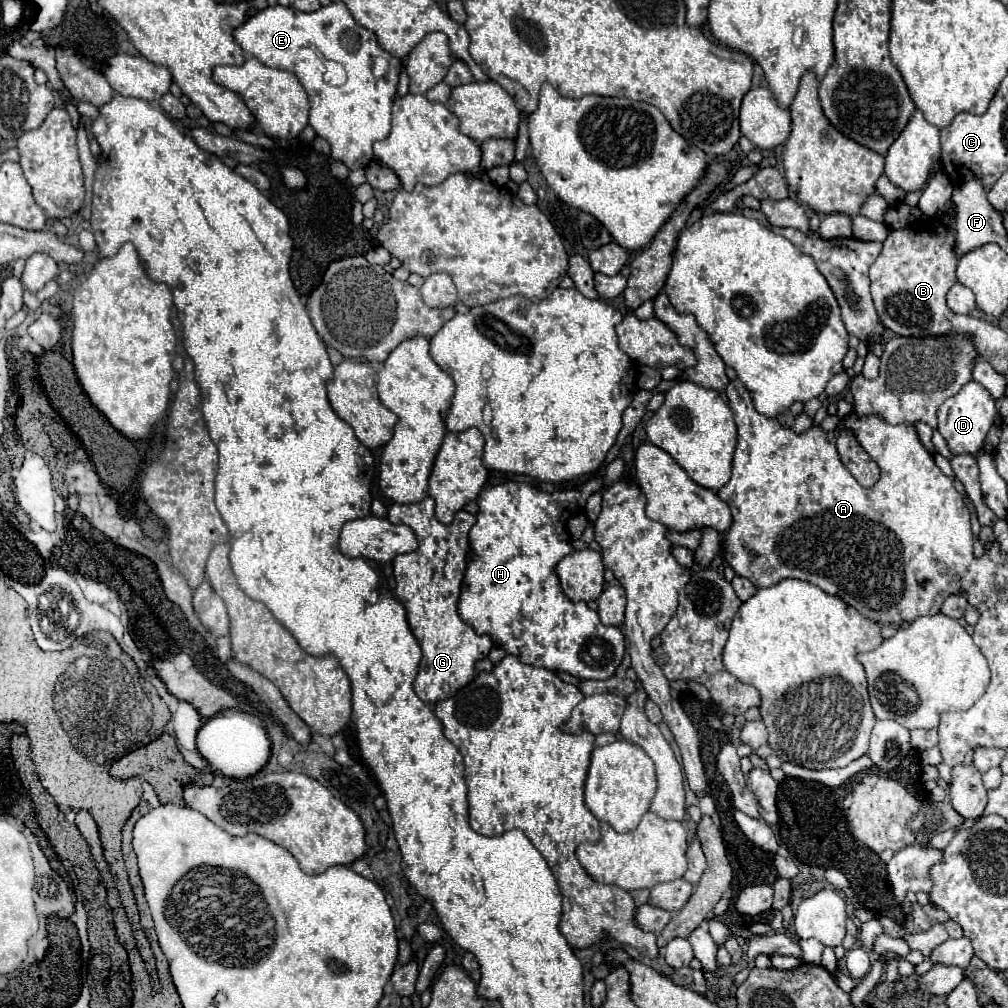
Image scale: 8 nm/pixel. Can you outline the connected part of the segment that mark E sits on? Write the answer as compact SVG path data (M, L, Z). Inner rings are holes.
M332 2L330 6L322 6L316 12L300 12L294 8L284 6L268 6L266 10L256 12L246 24L236 28L234 32L236 42L242 46L242 50L254 58L258 58L262 64L288 70L298 76L302 86L306 88L310 96L310 126L314 132L328 140L330 144L330 158L336 162L342 162L350 170L366 168L372 158L372 144L378 140L386 140L392 128L392 104L398 94L398 78L402 70L402 60L388 54L376 34L372 30L366 30L360 26L350 10L342 2ZM328 64L340 64L346 72L346 82L340 86L334 86L328 74Z

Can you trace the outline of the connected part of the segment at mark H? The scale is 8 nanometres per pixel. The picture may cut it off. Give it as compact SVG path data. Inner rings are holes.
M590 478L578 490L570 488L552 494L516 480L498 486L486 484L478 496L478 522L470 530L470 546L474 550L474 556L468 562L458 604L458 612L464 622L468 622L478 634L492 636L496 644L500 644L508 654L516 656L524 664L548 670L562 670L580 680L610 678L624 656L624 636L620 628L604 626L598 612L590 610L586 602L570 602L562 594L558 578L554 574L554 566L574 550L572 540L566 532L566 520L572 516L568 504L588 500L588 496L598 492L600 488L604 488L602 478Z

